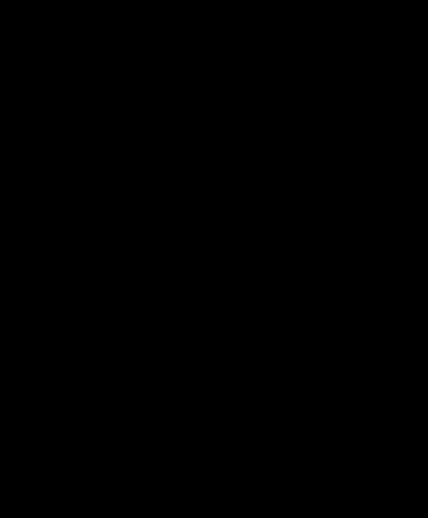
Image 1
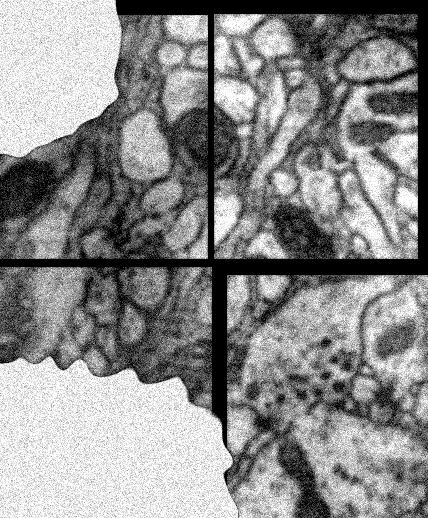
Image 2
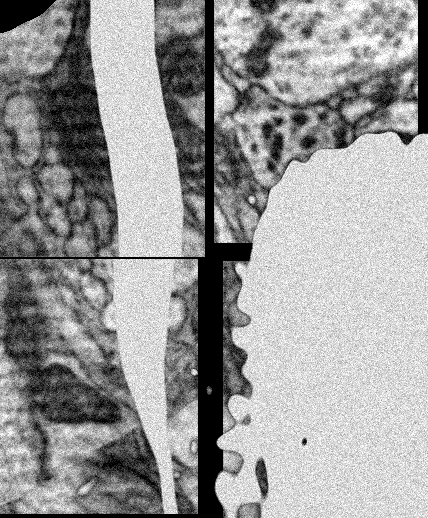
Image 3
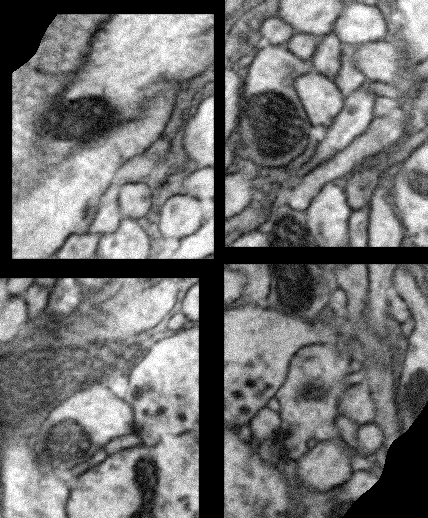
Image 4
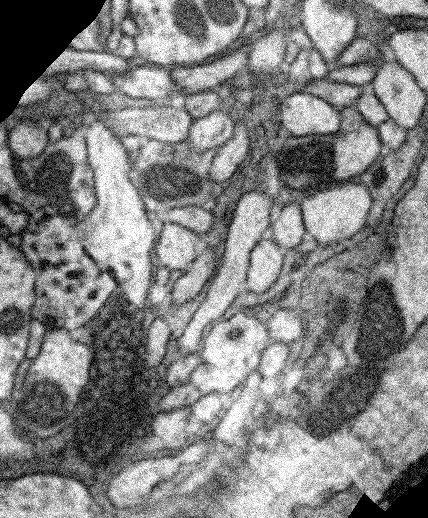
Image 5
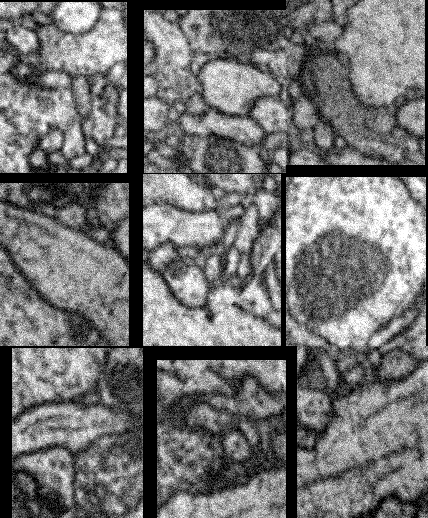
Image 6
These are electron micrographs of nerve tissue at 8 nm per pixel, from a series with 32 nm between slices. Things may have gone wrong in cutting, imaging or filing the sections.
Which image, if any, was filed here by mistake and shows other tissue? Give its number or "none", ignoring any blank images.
6

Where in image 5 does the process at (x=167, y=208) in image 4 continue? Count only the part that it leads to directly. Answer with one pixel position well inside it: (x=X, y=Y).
(x=265, y=257)

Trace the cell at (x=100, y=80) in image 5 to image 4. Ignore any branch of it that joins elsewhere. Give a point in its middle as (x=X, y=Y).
(x=401, y=312)

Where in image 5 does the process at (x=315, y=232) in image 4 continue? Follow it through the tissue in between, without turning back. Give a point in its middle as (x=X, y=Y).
(x=216, y=128)

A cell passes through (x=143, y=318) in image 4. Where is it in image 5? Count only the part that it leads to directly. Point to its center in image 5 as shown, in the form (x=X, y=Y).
(x=190, y=283)

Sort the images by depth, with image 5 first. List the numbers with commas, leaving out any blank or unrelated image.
5, 3, 2, 4

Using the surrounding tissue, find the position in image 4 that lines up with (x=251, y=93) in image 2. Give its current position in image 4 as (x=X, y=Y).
(x=339, y=102)

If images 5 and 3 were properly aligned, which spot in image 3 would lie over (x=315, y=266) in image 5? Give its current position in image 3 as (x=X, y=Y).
(x=229, y=370)

